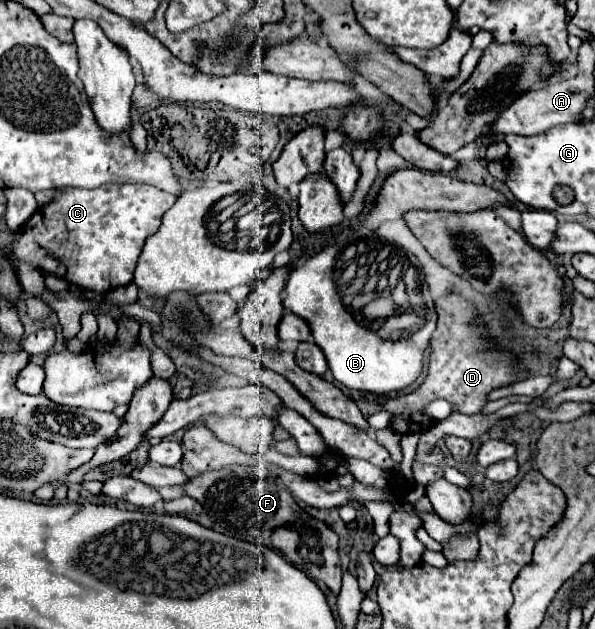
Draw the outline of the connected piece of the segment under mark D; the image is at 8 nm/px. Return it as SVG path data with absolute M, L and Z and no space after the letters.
M452 293L448 297L442 297L436 301L436 313L438 313L438 327L432 335L432 357L430 357L430 369L426 381L408 395L388 399L382 409L392 413L392 429L398 433L414 433L420 429L426 429L432 425L428 417L422 415L422 407L434 399L446 399L458 407L460 413L480 413L480 409L488 403L488 393L498 387L506 387L512 381L526 379L524 373L518 373L510 365L508 353L488 351L488 333L484 327L484 321L480 319L480 313L476 307Z

